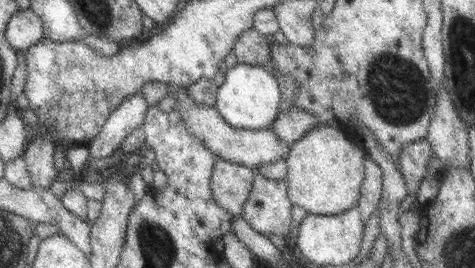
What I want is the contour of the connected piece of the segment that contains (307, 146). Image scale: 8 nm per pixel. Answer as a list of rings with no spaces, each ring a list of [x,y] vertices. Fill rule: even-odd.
[[[318,125],[289,145],[285,158],[287,198],[308,215],[324,216],[343,214],[358,201],[360,184],[364,176],[362,149],[346,138],[342,128]]]

